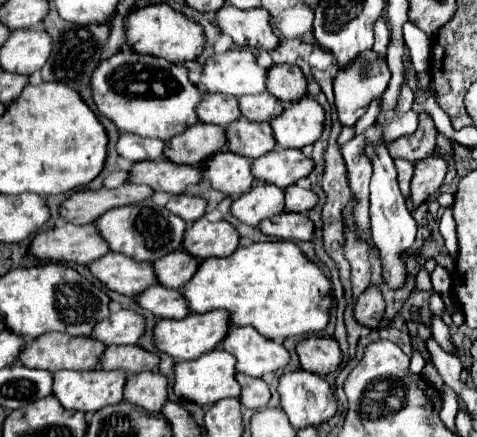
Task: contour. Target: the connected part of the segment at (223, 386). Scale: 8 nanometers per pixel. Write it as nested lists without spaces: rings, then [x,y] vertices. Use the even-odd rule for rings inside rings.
[[[217,348],[215,352],[203,354],[199,360],[191,362],[177,362],[175,364],[175,384],[173,392],[181,398],[187,398],[199,406],[215,404],[221,398],[237,398],[241,396],[239,382],[235,380],[235,356],[227,354],[223,348]]]

